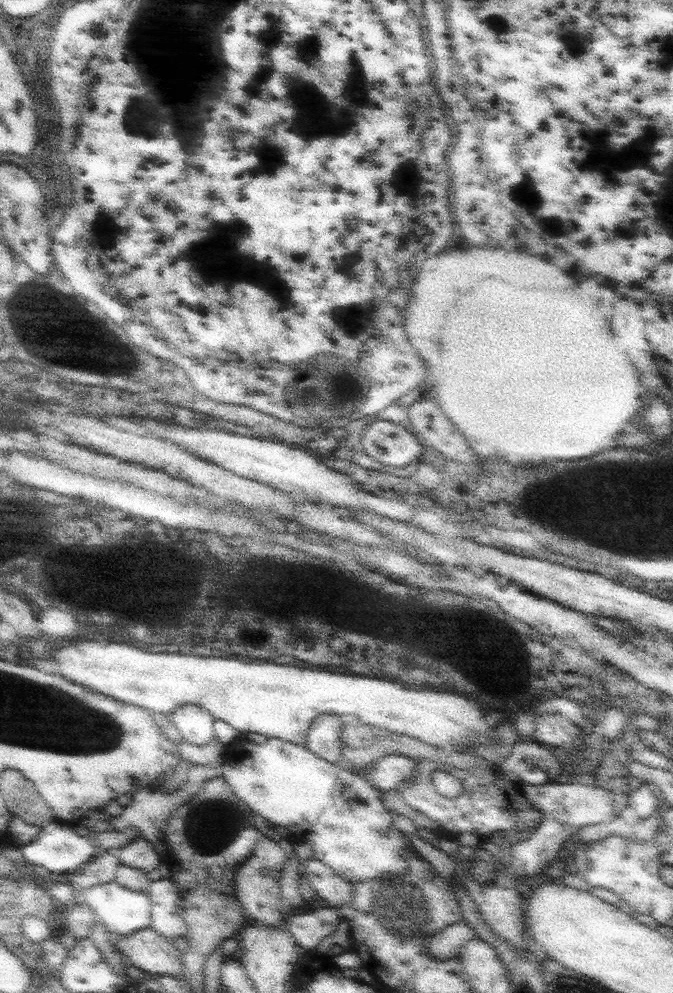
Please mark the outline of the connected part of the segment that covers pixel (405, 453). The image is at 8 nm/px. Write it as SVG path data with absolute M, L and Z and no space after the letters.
M373 422L365 428L361 436L361 448L383 466L405 466L407 462L419 462L423 452L423 442L407 432L403 426L391 422Z

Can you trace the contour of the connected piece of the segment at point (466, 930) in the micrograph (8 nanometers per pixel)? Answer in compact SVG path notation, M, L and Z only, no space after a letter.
M459 920L453 926L443 928L443 932L435 934L427 940L427 954L437 960L451 960L459 956L459 950L469 942L475 940L475 932L471 926L467 926L463 920Z

